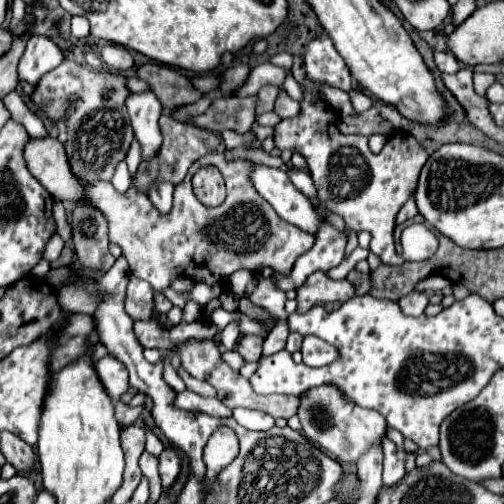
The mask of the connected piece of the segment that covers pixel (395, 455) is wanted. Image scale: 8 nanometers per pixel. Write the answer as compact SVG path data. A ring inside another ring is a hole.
M385 438L385 442L383 442L383 454L385 454L383 484L395 486L405 476L405 454L389 438Z

